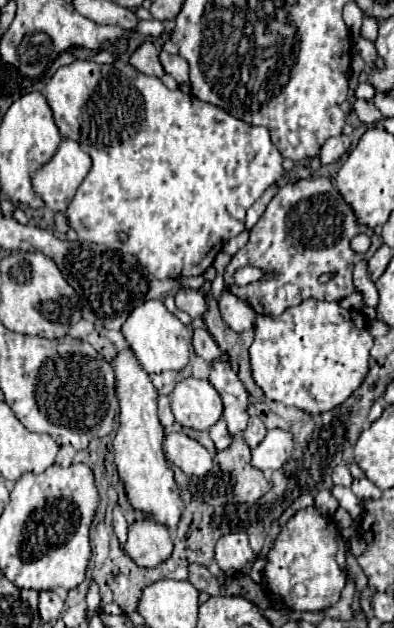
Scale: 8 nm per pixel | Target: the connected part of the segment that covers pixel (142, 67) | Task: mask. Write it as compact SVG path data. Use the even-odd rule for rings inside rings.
M144 43L136 49L136 53L130 57L130 65L134 65L138 71L142 71L144 75L154 75L154 77L162 77L164 69L158 61L158 49L154 43Z

